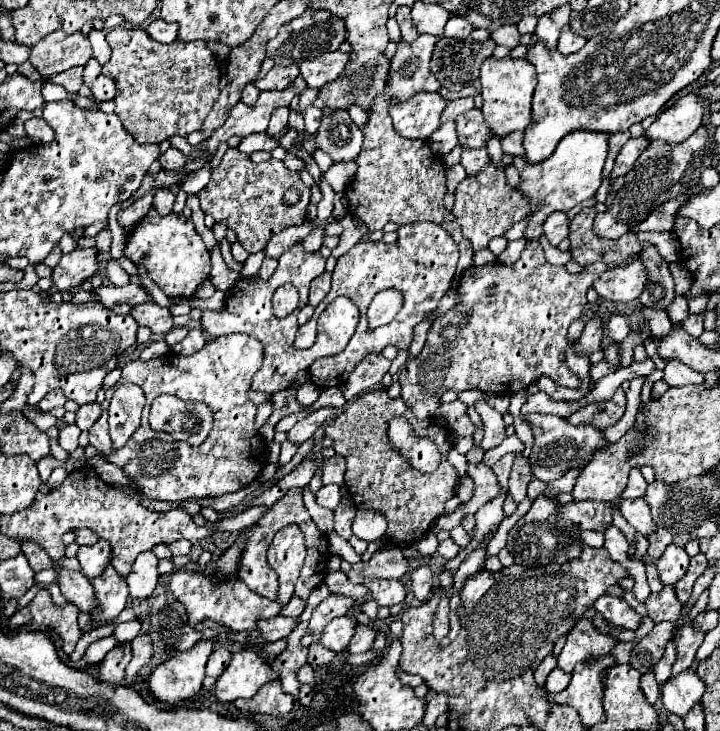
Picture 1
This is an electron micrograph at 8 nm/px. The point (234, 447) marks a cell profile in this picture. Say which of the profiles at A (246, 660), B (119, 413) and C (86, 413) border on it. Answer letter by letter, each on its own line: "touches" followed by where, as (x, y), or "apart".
A: apart
B: touches (140, 417)
C: touches (97, 418)

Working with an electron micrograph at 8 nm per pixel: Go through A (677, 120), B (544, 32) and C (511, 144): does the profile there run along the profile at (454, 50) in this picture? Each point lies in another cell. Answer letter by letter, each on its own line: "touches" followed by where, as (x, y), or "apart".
A: apart
B: apart
C: apart

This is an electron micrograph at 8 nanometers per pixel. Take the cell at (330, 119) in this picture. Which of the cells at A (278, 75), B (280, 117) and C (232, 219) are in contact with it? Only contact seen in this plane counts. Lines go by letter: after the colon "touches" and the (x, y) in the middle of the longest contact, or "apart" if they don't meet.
A: apart
B: apart
C: apart

